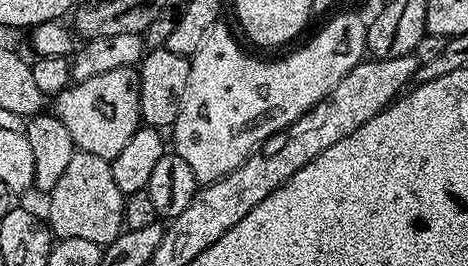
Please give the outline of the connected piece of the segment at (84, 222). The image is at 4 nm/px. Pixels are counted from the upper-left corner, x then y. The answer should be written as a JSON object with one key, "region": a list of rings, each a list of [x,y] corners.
{"region":[[[77,150],[66,165],[62,178],[58,178],[58,186],[54,186],[54,190],[47,193],[46,223],[52,229],[53,237],[61,240],[87,238],[90,242],[106,246],[125,231],[125,195],[114,182],[109,161],[98,158],[98,154]]]}

